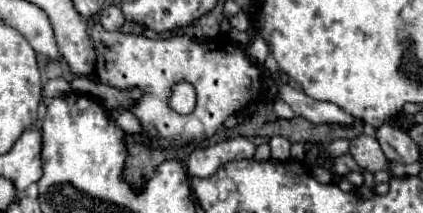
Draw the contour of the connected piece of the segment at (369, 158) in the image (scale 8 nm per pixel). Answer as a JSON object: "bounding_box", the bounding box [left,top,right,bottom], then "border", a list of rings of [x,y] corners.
{"bounding_box":[350,135,388,171],"border":[[[360,135],[356,139],[350,141],[350,155],[356,159],[356,163],[368,171],[380,171],[380,169],[388,169],[386,167],[386,157],[376,141],[376,137],[370,135]]]}

